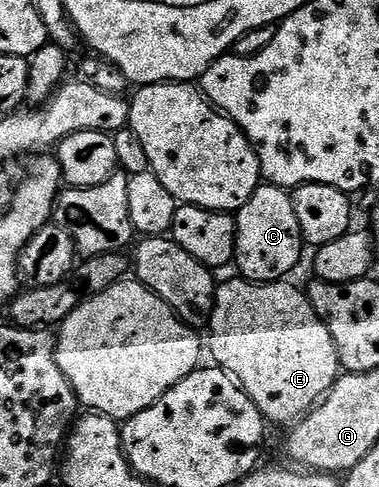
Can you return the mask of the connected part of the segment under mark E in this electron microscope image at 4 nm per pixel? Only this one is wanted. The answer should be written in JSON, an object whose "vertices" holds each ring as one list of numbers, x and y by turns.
{"vertices":[[242,277,234,278,228,283,220,282,215,289,215,304,209,324,209,355,255,402,268,424,294,425,322,400,341,374,333,337,317,317,306,294,300,288,298,291,291,281,250,283]]}

